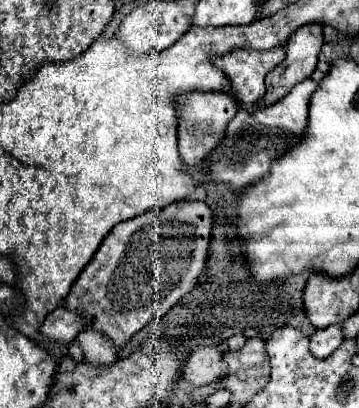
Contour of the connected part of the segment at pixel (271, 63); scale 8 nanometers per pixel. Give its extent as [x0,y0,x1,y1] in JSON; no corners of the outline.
[210,46,284,108]

